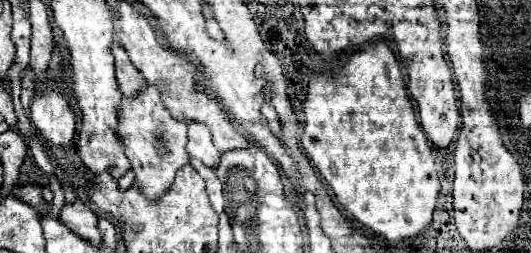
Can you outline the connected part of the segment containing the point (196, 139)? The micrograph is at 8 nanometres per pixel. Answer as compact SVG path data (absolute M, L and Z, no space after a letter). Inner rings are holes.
M191 121L189 123L189 141L187 141L187 153L191 157L197 157L207 167L215 167L219 161L219 151L211 141L209 129L205 125Z

